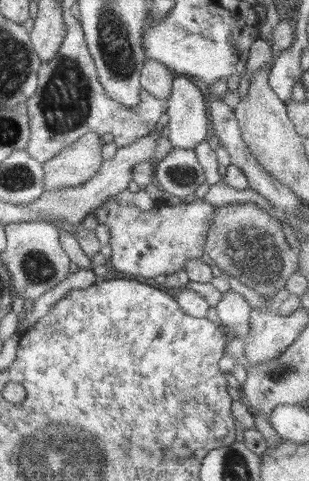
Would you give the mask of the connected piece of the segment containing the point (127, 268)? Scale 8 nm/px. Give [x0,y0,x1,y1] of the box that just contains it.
[91,197,215,279]

